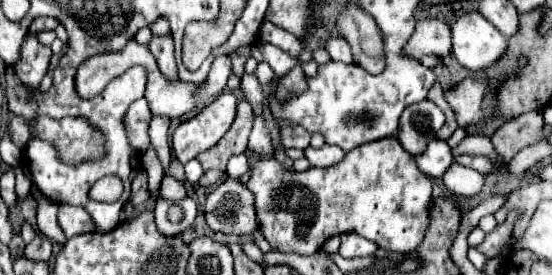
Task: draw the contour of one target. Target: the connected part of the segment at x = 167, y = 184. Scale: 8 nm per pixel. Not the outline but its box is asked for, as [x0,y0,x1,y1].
[159,177,187,201]

